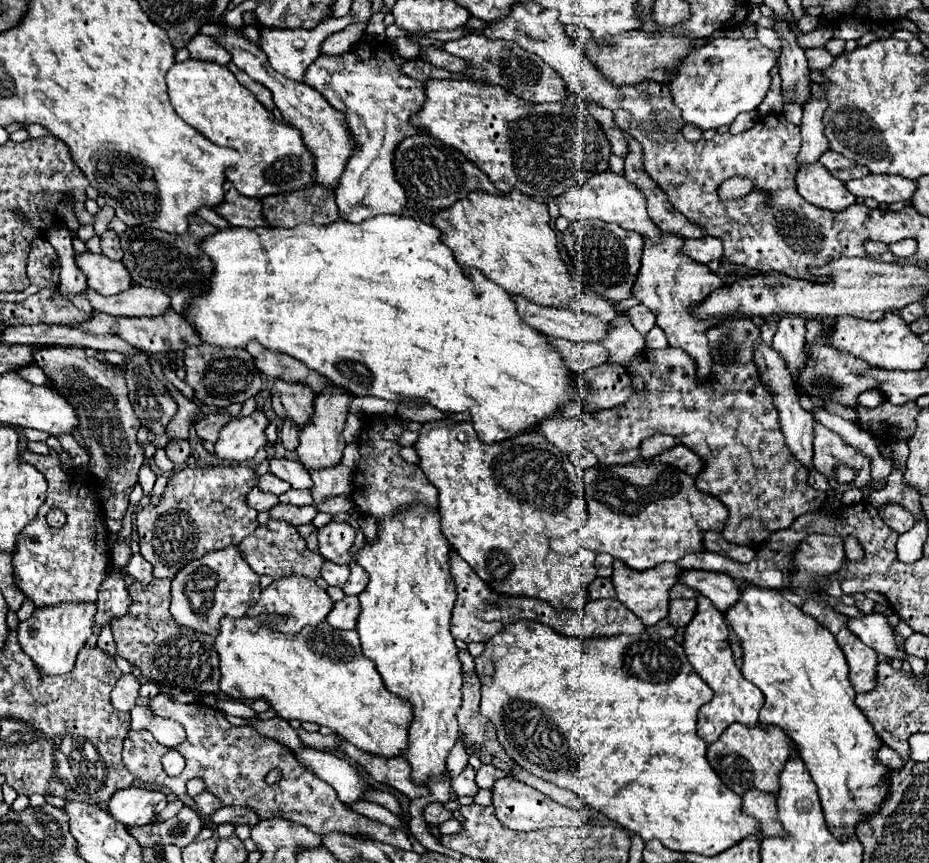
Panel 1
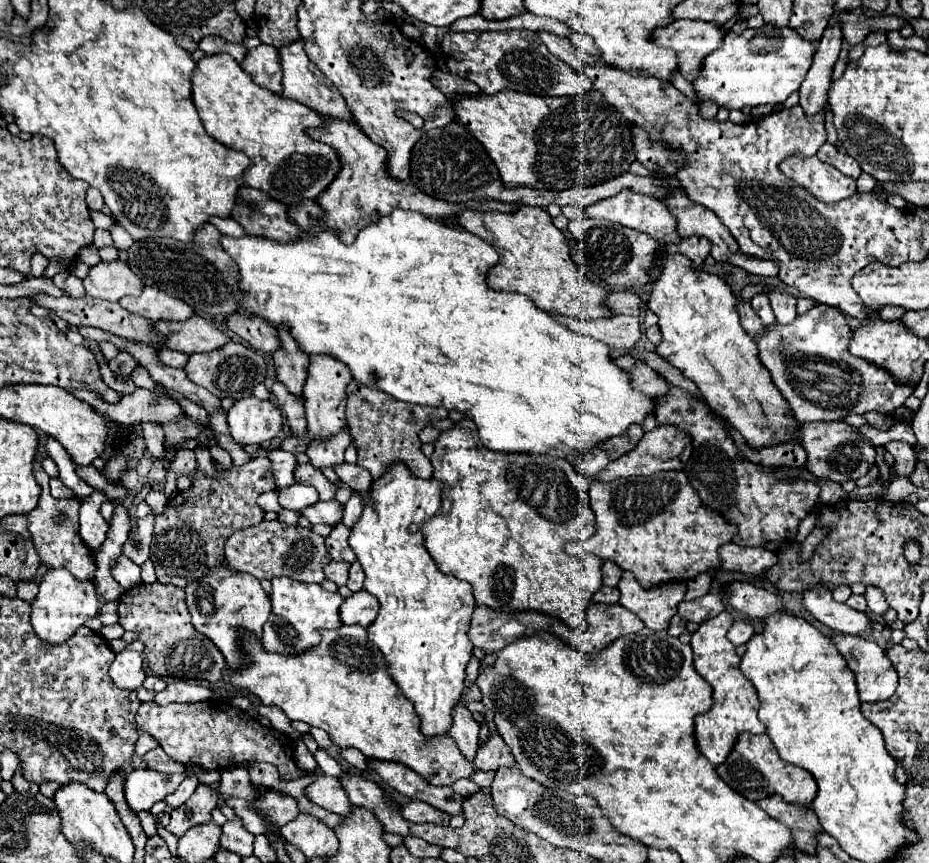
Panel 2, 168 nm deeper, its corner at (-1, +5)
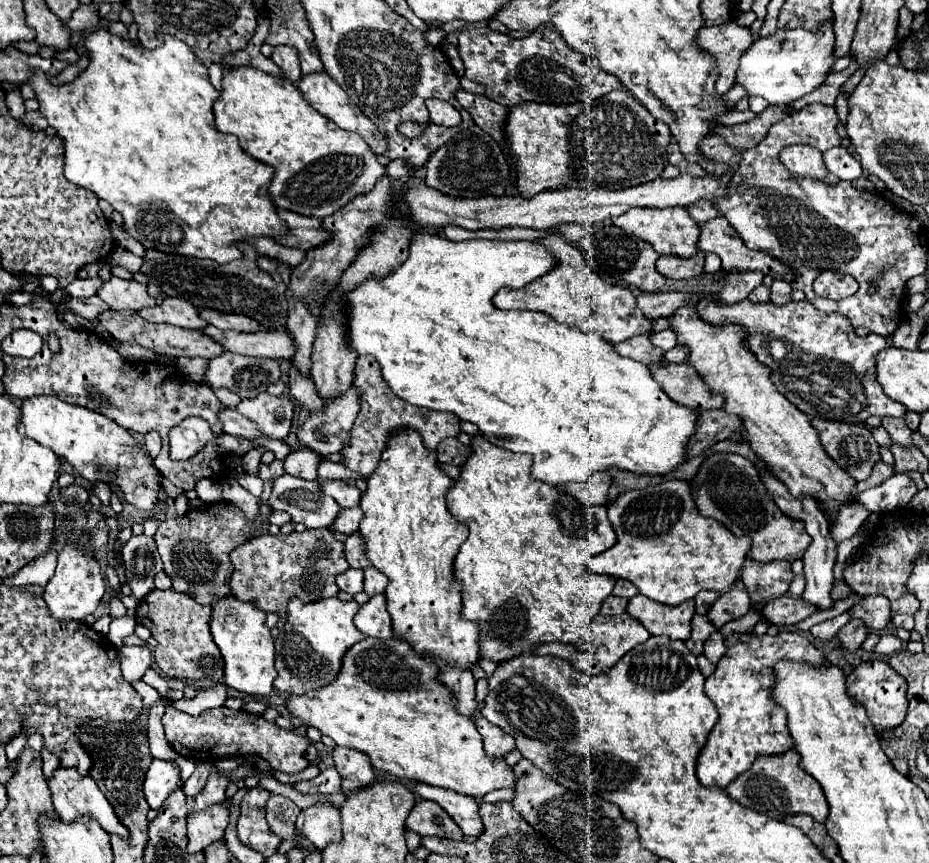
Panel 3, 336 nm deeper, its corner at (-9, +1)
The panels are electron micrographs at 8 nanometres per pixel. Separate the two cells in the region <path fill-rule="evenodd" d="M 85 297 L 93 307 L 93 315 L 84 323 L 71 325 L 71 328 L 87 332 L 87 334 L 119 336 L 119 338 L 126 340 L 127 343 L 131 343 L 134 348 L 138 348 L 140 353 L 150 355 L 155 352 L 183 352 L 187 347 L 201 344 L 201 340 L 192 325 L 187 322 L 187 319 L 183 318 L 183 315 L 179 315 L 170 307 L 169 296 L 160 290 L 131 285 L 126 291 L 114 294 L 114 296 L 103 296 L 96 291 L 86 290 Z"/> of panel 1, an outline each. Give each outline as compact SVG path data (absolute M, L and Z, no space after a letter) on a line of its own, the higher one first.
M131 285L129 289L114 296L99 295L86 290L85 297L93 312L104 312L112 316L155 317L161 316L170 307L170 298L160 290Z
M169 307L161 316L155 317L112 316L112 314L94 311L90 319L84 323L75 323L71 325L71 328L87 332L87 334L119 336L127 343L131 343L134 348L138 348L140 353L150 355L155 352L183 352L187 347L201 344L201 340L192 325L183 318L183 315L175 312L172 307Z

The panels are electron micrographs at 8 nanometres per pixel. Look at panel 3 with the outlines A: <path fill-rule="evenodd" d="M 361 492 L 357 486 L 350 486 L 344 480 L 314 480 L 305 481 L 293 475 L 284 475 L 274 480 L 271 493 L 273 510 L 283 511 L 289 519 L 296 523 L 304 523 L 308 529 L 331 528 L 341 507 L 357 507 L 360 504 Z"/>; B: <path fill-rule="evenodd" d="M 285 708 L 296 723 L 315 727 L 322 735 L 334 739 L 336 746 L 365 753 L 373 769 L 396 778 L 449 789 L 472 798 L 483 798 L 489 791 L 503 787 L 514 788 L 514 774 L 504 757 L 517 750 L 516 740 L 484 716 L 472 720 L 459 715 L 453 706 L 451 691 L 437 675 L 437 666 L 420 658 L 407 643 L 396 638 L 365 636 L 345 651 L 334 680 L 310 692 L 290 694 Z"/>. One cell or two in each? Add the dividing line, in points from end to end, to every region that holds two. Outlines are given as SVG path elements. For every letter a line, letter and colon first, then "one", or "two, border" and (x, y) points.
A: two, border (317, 480), (319, 488), (340, 507)
B: two, border (474, 720), (475, 729), (481, 737), (484, 751), (491, 758), (503, 758)

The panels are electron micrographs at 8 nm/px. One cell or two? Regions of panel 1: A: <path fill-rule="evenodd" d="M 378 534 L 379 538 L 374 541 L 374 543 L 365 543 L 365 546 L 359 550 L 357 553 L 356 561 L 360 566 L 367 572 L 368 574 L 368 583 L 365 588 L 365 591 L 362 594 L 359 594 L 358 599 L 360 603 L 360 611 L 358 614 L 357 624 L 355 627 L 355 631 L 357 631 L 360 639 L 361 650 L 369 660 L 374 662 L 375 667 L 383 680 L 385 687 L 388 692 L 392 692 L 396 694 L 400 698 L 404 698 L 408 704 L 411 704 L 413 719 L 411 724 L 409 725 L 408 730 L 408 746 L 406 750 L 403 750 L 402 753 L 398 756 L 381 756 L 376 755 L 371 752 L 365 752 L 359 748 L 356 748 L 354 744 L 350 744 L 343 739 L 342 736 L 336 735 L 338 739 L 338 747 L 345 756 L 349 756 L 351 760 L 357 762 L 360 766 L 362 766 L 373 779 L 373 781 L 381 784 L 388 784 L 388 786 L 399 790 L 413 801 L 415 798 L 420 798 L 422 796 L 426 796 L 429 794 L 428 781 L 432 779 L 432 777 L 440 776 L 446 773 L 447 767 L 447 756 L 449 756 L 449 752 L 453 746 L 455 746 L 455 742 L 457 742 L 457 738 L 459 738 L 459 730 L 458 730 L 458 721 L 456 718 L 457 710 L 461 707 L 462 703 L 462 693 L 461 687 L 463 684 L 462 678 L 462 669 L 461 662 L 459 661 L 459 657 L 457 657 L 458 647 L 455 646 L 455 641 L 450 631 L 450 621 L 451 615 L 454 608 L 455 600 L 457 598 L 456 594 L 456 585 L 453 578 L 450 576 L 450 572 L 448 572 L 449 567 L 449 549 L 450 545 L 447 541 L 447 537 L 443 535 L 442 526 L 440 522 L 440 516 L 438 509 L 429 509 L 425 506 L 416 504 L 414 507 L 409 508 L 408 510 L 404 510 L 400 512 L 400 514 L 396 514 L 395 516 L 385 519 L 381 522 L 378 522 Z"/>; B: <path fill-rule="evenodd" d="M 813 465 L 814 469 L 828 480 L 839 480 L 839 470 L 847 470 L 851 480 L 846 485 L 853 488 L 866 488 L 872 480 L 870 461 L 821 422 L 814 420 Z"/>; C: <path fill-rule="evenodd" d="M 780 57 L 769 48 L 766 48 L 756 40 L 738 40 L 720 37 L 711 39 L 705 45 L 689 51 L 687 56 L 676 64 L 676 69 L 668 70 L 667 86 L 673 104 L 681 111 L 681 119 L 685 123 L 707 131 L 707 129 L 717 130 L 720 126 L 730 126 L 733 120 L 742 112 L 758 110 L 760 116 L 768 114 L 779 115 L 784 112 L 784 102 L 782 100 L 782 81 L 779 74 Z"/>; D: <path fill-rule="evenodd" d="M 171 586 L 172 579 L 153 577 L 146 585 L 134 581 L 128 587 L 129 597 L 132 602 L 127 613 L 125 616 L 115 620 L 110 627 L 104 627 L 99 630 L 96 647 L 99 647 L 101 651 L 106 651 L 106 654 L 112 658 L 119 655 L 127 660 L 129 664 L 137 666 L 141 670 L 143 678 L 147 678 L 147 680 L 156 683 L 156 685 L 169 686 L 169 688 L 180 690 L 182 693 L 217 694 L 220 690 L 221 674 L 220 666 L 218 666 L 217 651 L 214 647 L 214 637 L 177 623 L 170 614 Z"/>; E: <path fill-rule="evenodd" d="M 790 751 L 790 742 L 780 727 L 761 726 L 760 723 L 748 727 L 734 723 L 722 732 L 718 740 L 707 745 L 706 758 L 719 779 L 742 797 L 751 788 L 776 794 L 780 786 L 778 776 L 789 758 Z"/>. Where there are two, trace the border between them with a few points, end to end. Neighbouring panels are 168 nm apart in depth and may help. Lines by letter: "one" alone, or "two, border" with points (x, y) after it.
A: two, border (400, 754), (409, 765), (411, 779), (415, 783), (426, 786)
B: one
C: two, border (777, 54), (775, 63), (769, 70), (770, 86), (756, 109)
D: two, border (110, 627), (114, 641), (117, 654)
E: one

